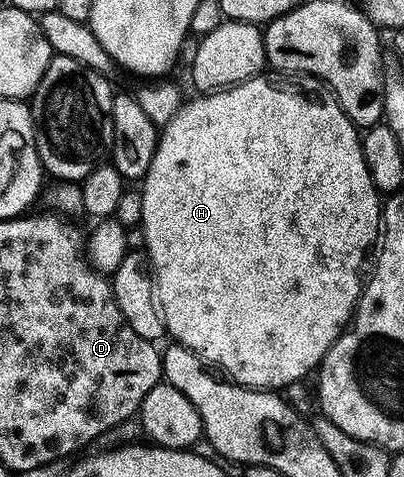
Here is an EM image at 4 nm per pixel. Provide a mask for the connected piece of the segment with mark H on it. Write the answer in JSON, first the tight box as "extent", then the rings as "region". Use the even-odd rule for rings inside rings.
{"extent":[139,73,383,389],"region":[[[262,73],[234,87],[201,93],[196,97],[198,99],[190,103],[189,100],[182,102],[175,115],[160,128],[151,169],[147,169],[139,187],[143,201],[139,231],[145,234],[143,247],[153,262],[157,302],[165,319],[166,332],[174,335],[180,346],[191,349],[206,364],[222,367],[226,371],[224,374],[242,387],[281,389],[277,387],[285,387],[303,378],[308,371],[316,372],[333,342],[349,326],[357,309],[357,300],[361,297],[371,252],[378,246],[382,232],[383,199],[371,181],[359,128],[338,105],[333,92],[314,75]]]}

